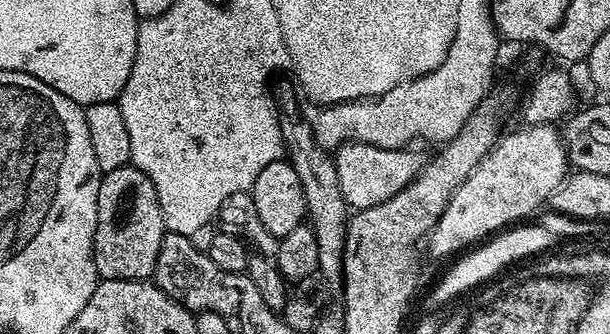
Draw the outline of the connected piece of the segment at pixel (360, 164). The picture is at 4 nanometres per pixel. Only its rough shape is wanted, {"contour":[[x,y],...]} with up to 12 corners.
{"contour":[[349,141],[334,150],[345,203],[393,199],[419,172],[414,148]]}

